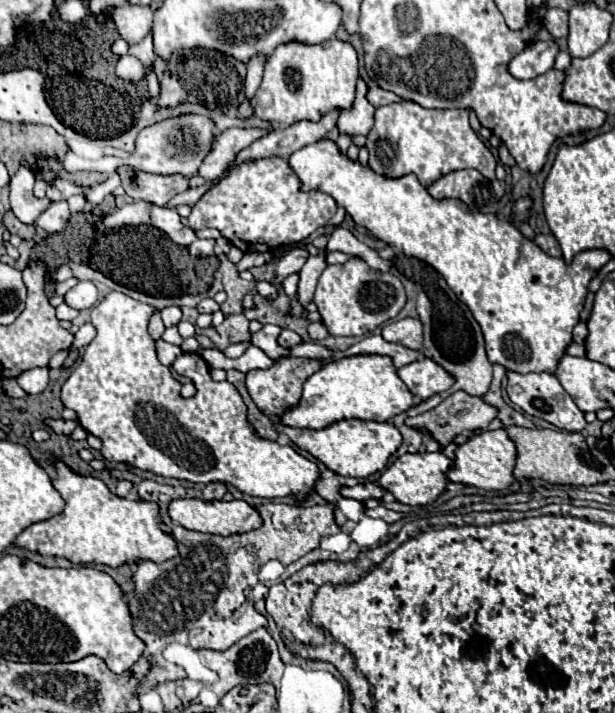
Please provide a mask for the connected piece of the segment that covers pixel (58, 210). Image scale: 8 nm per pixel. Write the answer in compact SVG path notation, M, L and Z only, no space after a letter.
M53 201L35 225L39 229L43 229L45 233L53 235L53 233L61 233L65 229L69 217L71 217L71 211L67 207L67 201Z

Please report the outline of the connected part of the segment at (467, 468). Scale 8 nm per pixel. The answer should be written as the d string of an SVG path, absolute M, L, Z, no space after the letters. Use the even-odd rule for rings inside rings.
M505 429L483 431L471 437L465 445L457 449L455 469L451 469L449 479L455 483L479 487L485 491L501 491L501 489L507 489L511 483L515 483L515 477L513 477L515 459L517 459L517 449Z

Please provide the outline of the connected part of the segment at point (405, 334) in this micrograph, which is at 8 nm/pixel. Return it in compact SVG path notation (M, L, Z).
M401 319L383 325L383 339L389 343L399 343L403 347L421 351L423 325L419 319Z

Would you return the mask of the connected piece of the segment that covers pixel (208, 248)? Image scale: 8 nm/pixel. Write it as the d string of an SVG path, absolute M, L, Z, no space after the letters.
M197 239L195 243L189 245L189 253L193 257L207 257L213 255L213 245L215 245L213 239Z

